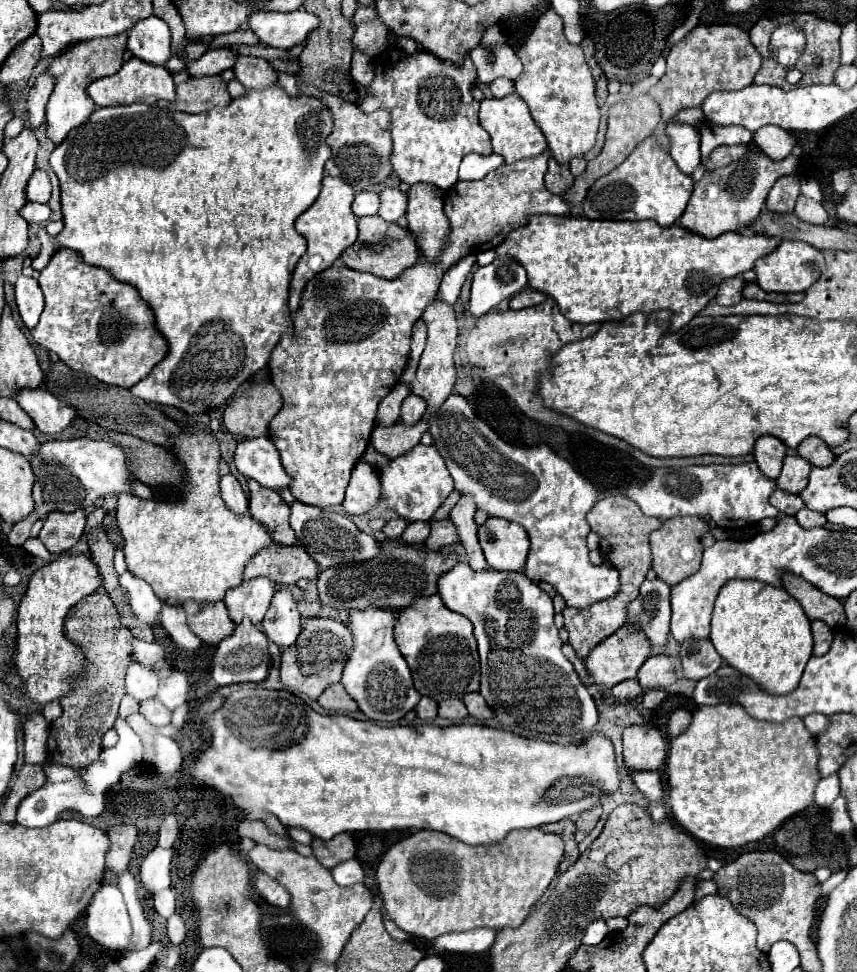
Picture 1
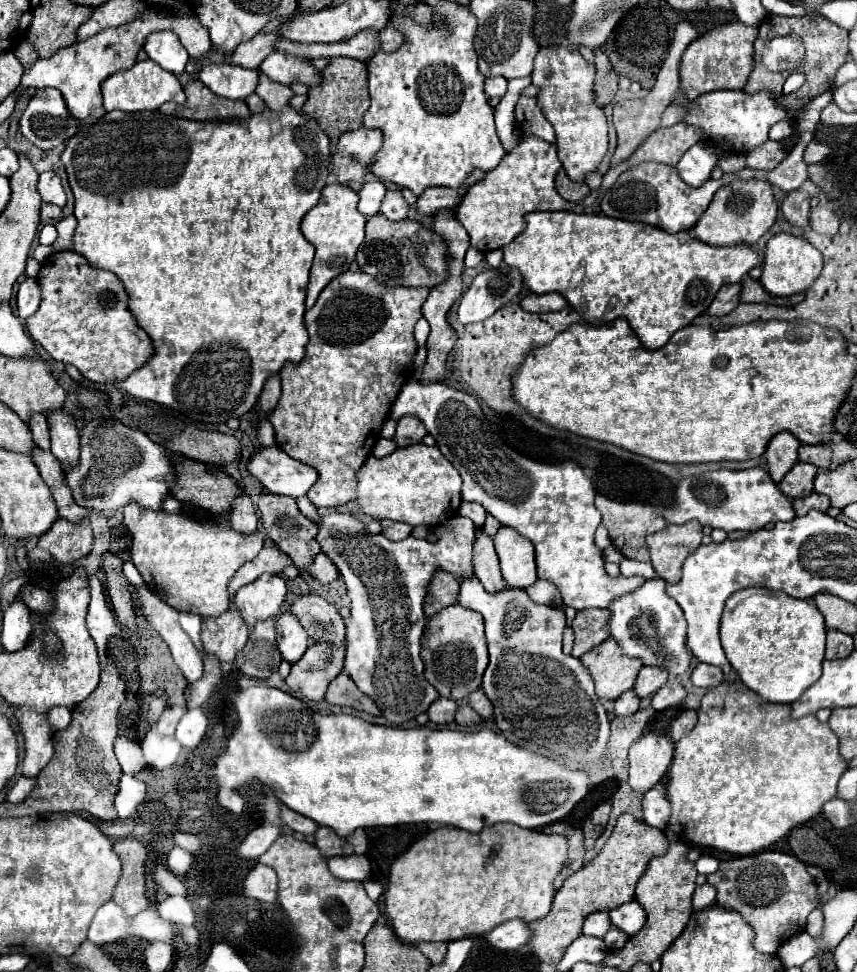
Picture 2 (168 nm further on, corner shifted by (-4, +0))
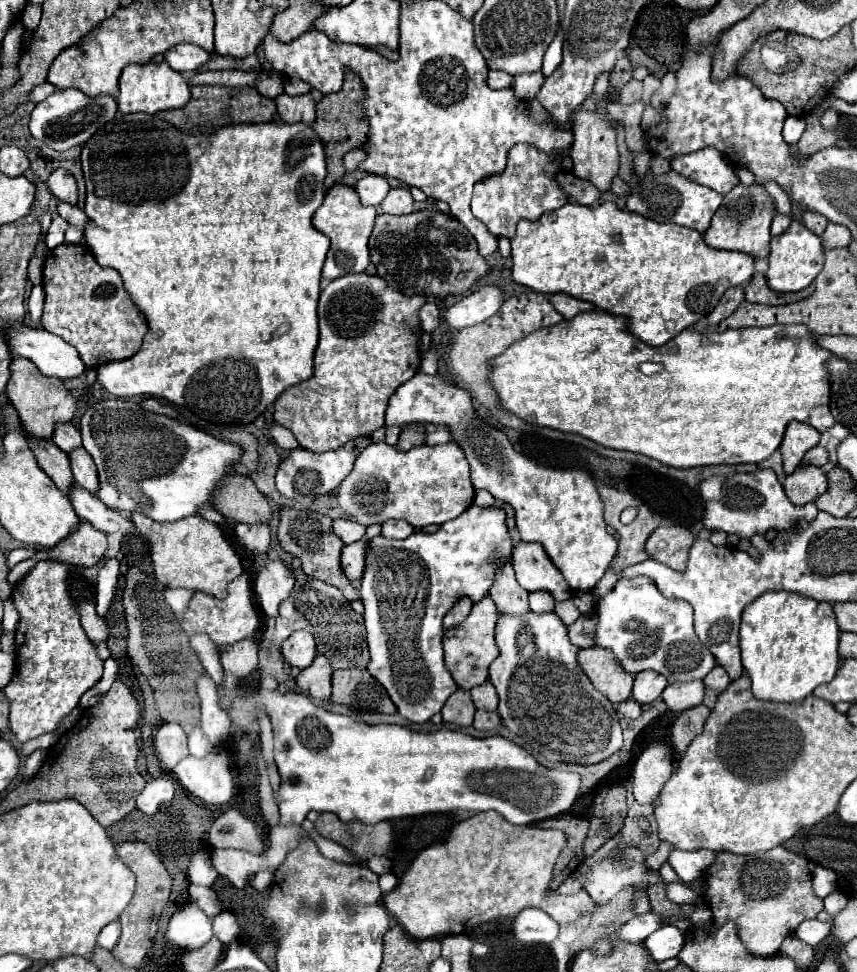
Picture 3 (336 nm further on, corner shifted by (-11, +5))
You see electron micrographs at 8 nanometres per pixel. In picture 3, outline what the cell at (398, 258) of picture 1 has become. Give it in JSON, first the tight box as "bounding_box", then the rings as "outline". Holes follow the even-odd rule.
{"bounding_box":[369,208,491,296],"outline":[[[433,208],[411,212],[407,216],[377,216],[369,238],[369,250],[377,276],[405,296],[463,296],[475,286],[477,280],[491,272],[491,266],[477,250],[473,234],[453,216]]]}

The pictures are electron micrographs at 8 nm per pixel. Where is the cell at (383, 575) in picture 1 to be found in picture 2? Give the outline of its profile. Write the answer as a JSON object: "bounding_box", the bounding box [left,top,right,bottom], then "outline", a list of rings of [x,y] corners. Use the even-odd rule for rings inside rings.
{"bounding_box":[424,569,460,617],"outline":[[[442,569],[436,571],[426,587],[424,613],[430,617],[448,605],[454,605],[458,597],[458,589],[460,589],[460,581],[452,573]]]}

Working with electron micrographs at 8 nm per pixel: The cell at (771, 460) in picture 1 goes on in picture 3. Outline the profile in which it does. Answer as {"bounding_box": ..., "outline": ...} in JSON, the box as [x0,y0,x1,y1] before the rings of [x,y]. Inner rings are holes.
{"bounding_box":[781,422,821,474],"outline":[[[791,422],[787,426],[785,438],[781,442],[781,454],[783,454],[783,466],[785,466],[785,474],[793,474],[795,468],[801,464],[803,456],[807,450],[811,450],[813,446],[817,446],[821,440],[821,434],[805,424],[805,422]]]}

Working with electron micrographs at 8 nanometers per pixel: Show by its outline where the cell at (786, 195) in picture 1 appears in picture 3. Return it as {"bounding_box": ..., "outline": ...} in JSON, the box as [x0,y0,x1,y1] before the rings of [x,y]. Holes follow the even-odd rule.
{"bounding_box":[803,212,827,236],"outline":[[[803,212],[803,224],[817,236],[821,236],[827,228],[827,218],[819,216],[817,212]]]}

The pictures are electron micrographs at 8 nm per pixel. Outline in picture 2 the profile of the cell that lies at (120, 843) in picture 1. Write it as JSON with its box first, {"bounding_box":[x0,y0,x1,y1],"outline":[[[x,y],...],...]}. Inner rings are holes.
{"bounding_box":[114,839,148,917],"outline":[[[118,839],[114,843],[114,851],[122,861],[122,875],[114,891],[116,903],[124,907],[124,911],[132,917],[144,909],[148,909],[148,899],[144,895],[144,861],[146,847],[138,839]]]}

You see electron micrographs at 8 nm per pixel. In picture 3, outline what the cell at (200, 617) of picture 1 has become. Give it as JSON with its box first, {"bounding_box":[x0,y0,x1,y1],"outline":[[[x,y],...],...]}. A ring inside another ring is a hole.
{"bounding_box":[221,640,257,680],"outline":[[[243,640],[243,644],[233,644],[221,652],[223,670],[233,674],[237,680],[249,676],[257,668],[257,644],[253,640]]]}

